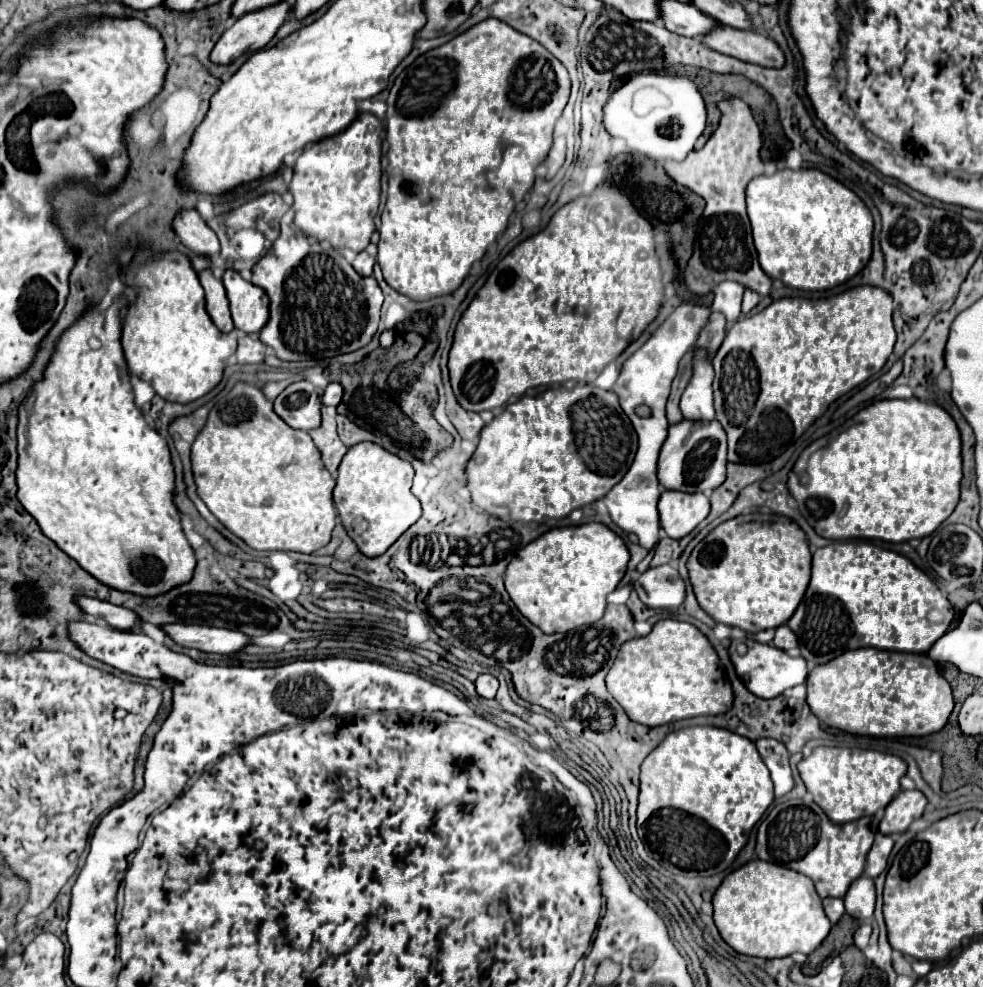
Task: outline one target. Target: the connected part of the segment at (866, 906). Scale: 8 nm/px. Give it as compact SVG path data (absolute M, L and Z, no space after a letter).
M859 876L851 886L849 892L845 894L845 910L857 920L867 920L873 916L875 910L875 886L873 878L869 876Z

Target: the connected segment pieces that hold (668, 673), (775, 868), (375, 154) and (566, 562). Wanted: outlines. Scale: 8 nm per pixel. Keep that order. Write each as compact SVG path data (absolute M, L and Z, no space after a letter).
M659 620L647 636L633 638L621 644L617 660L607 672L605 684L611 696L623 706L627 716L645 726L663 726L701 714L717 716L717 714L725 714L733 704L731 684L719 670L719 658L713 646L693 624L679 620Z
M751 860L725 876L721 886L713 894L713 906L715 906L715 926L721 934L721 938L739 954L747 956L759 956L759 958L783 958L793 952L811 954L829 934L831 922L825 916L821 908L821 898L815 892L813 882L793 872L785 866L763 862L763 860Z
M359 114L357 120L353 120L353 124L345 130L341 130L337 136L329 136L325 140L319 140L315 144L311 144L309 148L305 148L299 158L295 160L295 166L293 166L293 180L289 184L289 192L293 194L295 202L293 202L293 210L295 210L295 226L299 226L305 234L311 234L315 236L317 240L329 240L333 246L343 246L343 248L349 248L353 252L361 252L367 248L367 244L371 242L371 234L375 232L375 224L373 224L373 216L377 214L379 210L379 182L381 182L381 122L379 118L375 118L373 114Z
M605 524L553 528L527 544L505 570L505 590L517 610L541 632L569 632L597 622L605 612L605 598L621 582L629 562L625 542Z

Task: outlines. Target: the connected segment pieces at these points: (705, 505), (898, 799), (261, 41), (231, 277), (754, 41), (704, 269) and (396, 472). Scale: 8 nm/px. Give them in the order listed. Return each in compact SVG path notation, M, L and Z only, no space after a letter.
M663 490L661 498L659 498L659 518L661 518L663 530L667 532L669 538L687 536L707 514L709 514L709 498L703 492L685 494L685 492L677 492L677 490Z
M901 790L895 798L887 804L885 816L879 822L881 834L905 832L913 820L917 820L927 806L927 798L919 790Z
M283 2L237 18L235 24L217 40L209 60L215 64L231 64L243 54L261 50L289 18L289 10L289 2Z
M225 270L223 284L235 328L247 334L259 334L269 320L269 298L265 296L265 290L243 280L235 270Z
M717 26L717 30L709 32L707 36L701 36L701 40L727 56L735 56L739 60L759 64L765 68L783 68L785 66L785 54L783 50L763 34L757 34L753 30L737 30L729 26Z
M729 98L721 102L719 110L719 126L699 152L691 152L683 162L663 164L669 178L687 186L707 202L707 212L699 218L693 256L689 258L683 278L693 294L709 294L723 280L735 280L765 296L771 290L771 278L759 266L745 210L745 186L753 176L763 174L763 160L759 156L761 132L751 108L743 100Z
M359 442L347 450L339 464L333 502L347 534L365 556L383 554L421 516L421 504L411 492L413 466L409 460L385 450L375 442Z

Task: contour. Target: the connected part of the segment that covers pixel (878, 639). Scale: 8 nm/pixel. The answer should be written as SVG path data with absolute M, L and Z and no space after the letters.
M835 542L815 550L809 588L795 614L789 618L787 626L799 638L799 650L807 662L807 668L813 668L817 664L833 660L845 650L863 646L899 652L927 652L933 642L947 632L953 616L953 606L945 598L945 594L905 556L867 542Z

